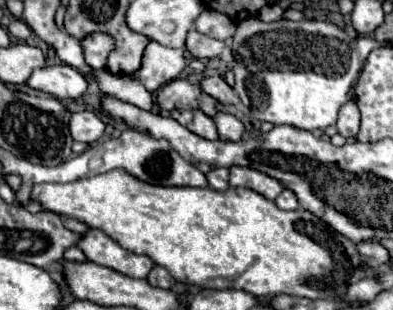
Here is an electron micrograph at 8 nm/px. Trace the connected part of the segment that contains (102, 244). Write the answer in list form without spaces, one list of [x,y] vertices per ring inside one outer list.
[[[89,229],[83,233],[85,239],[77,243],[77,247],[85,253],[85,257],[97,265],[111,267],[123,275],[129,277],[147,277],[147,273],[153,267],[153,261],[147,255],[137,255],[131,253],[123,247],[119,247],[113,239],[109,239],[105,233],[99,229]]]

